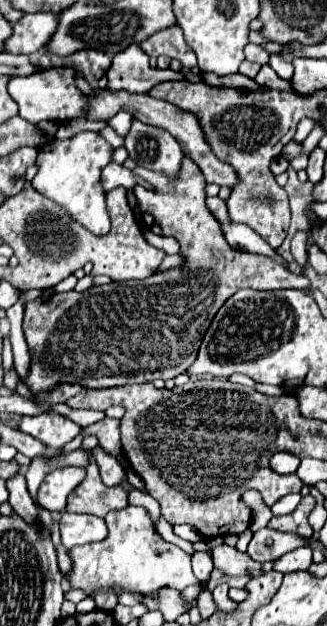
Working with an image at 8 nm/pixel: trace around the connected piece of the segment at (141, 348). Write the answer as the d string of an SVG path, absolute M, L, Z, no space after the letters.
M185 157L181 161L181 171L177 179L171 179L161 173L153 173L133 159L123 163L127 169L149 181L157 191L147 191L141 185L135 187L135 197L139 201L139 209L147 227L165 237L175 237L179 241L179 253L183 257L183 265L173 267L169 271L151 275L143 281L113 281L109 285L91 287L83 293L69 291L51 295L49 299L33 299L25 305L25 321L23 331L31 351L33 367L41 367L41 371L29 371L29 391L45 393L51 385L57 383L79 383L89 389L111 389L123 387L131 383L147 383L155 379L175 379L185 373L189 365L195 361L199 353L201 339L211 325L219 307L235 295L239 289L309 289L311 283L305 275L293 275L283 265L265 255L251 255L245 251L237 251L225 243L221 237L221 225L213 219L211 211L205 207L205 179L199 167Z

